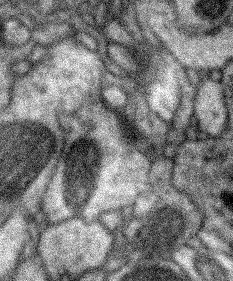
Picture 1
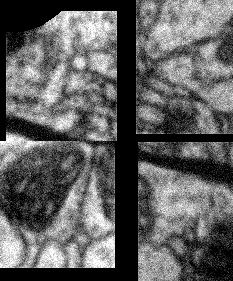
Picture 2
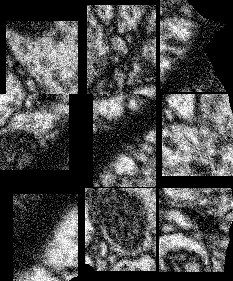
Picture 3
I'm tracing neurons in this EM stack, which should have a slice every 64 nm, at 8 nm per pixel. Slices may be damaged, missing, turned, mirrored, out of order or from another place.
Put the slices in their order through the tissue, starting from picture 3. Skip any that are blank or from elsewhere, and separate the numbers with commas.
3, 1, 2

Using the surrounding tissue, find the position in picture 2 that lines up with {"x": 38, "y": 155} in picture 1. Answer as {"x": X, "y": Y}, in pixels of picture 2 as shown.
{"x": 64, "y": 173}

